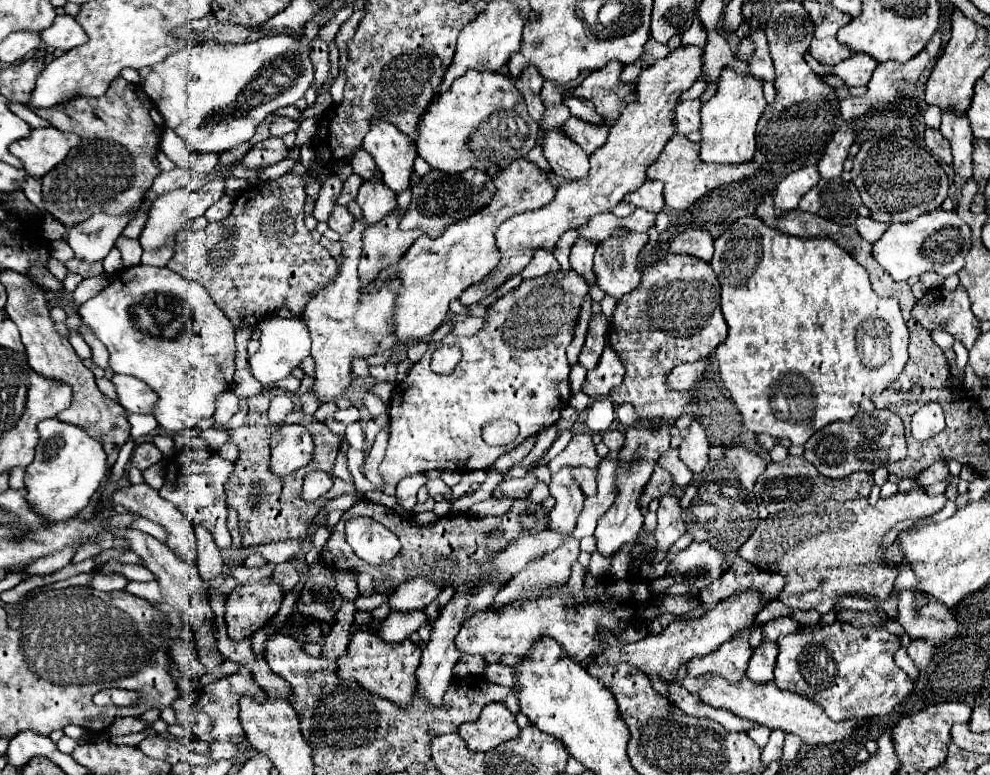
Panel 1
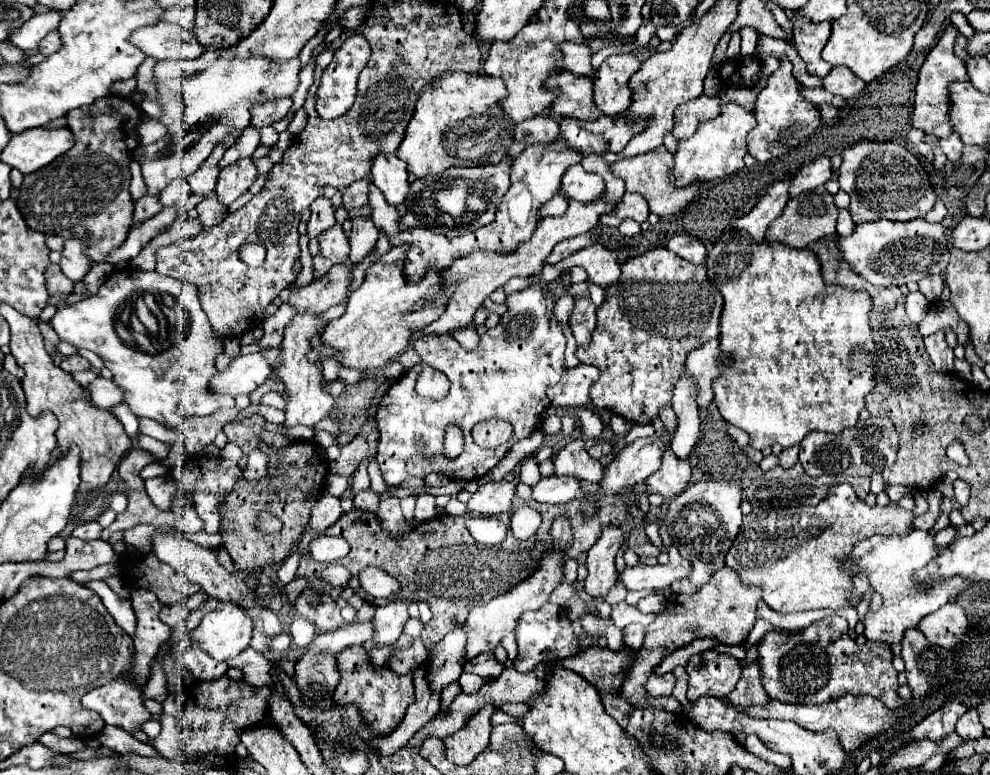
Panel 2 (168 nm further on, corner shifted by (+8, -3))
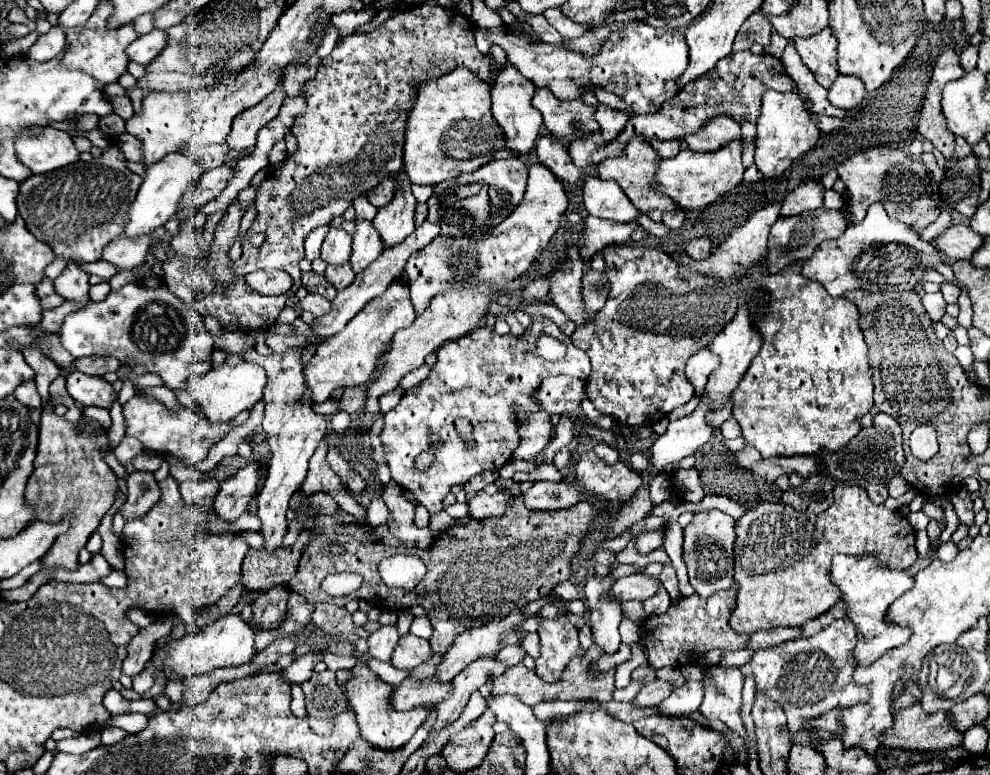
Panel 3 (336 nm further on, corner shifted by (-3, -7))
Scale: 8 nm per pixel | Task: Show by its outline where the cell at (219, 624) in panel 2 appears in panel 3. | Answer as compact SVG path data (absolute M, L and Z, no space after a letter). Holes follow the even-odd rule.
M229 613L229 615L219 617L215 623L203 627L195 635L185 635L179 641L171 641L171 643L159 647L151 667L147 667L145 671L141 671L139 675L133 677L133 689L137 693L145 693L153 685L153 675L155 675L157 667L161 667L161 665L165 667L165 673L173 671L173 673L181 673L185 677L193 677L193 675L207 673L207 671L211 671L215 667L243 665L243 663L251 661L253 655L255 655L255 631L251 629L251 625L247 625L241 619L241 615Z

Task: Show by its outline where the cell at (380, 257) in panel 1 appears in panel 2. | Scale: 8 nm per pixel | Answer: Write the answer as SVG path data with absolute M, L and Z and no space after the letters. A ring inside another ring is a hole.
M334 265L322 279L312 281L310 285L292 291L288 303L298 313L310 311L314 315L320 315L328 307L338 305L346 299L350 275L352 275L352 267L346 269L344 265Z

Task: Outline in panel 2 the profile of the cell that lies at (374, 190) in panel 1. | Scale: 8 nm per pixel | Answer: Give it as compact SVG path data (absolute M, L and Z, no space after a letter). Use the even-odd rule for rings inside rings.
M358 217L352 221L352 233L348 237L350 243L350 261L358 265L376 245L378 229L370 221L370 217Z

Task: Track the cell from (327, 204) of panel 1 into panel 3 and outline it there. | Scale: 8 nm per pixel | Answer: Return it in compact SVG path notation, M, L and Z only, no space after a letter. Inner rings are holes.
M329 227L329 233L321 245L321 259L339 265L351 255L351 235L343 227Z

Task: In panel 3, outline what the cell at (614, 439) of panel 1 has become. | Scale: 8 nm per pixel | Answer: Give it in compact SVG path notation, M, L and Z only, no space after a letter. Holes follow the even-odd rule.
M605 443L597 445L597 447L595 447L595 453L597 453L597 457L599 457L603 463L607 463L607 465L613 465L613 463L619 461L619 451L613 449L613 447L609 447L609 445L605 445Z

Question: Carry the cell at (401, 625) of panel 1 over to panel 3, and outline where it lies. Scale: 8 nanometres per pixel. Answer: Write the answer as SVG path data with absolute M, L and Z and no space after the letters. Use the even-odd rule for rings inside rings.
M309 651L301 657L297 657L285 671L283 671L283 677L289 681L289 683L303 683L307 681L311 675L313 675L313 667L323 661L323 653L325 651Z

